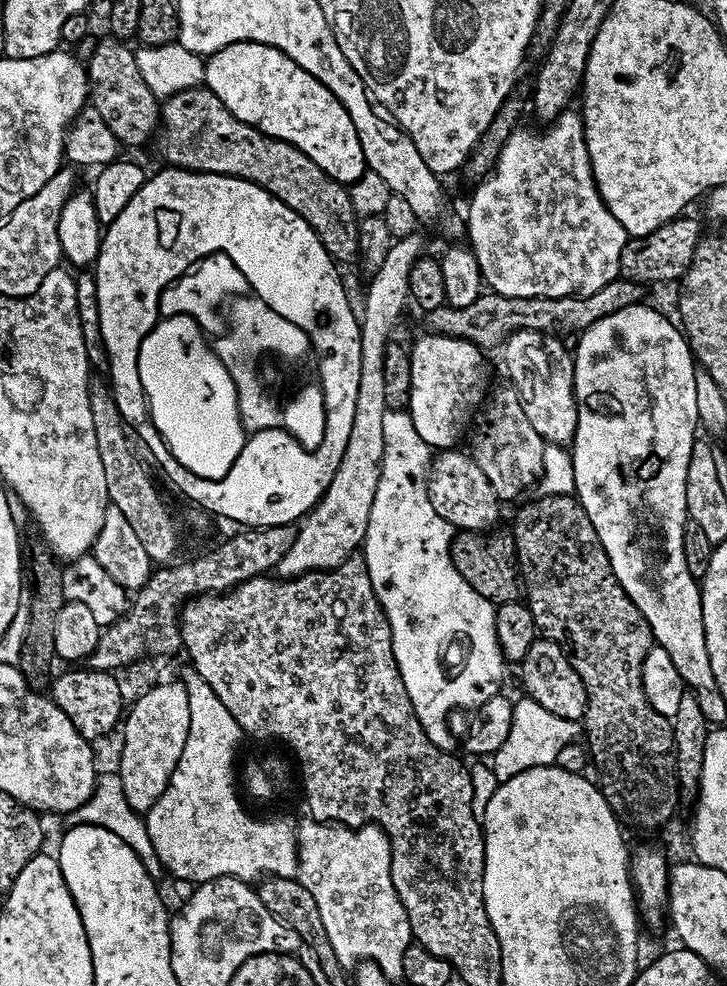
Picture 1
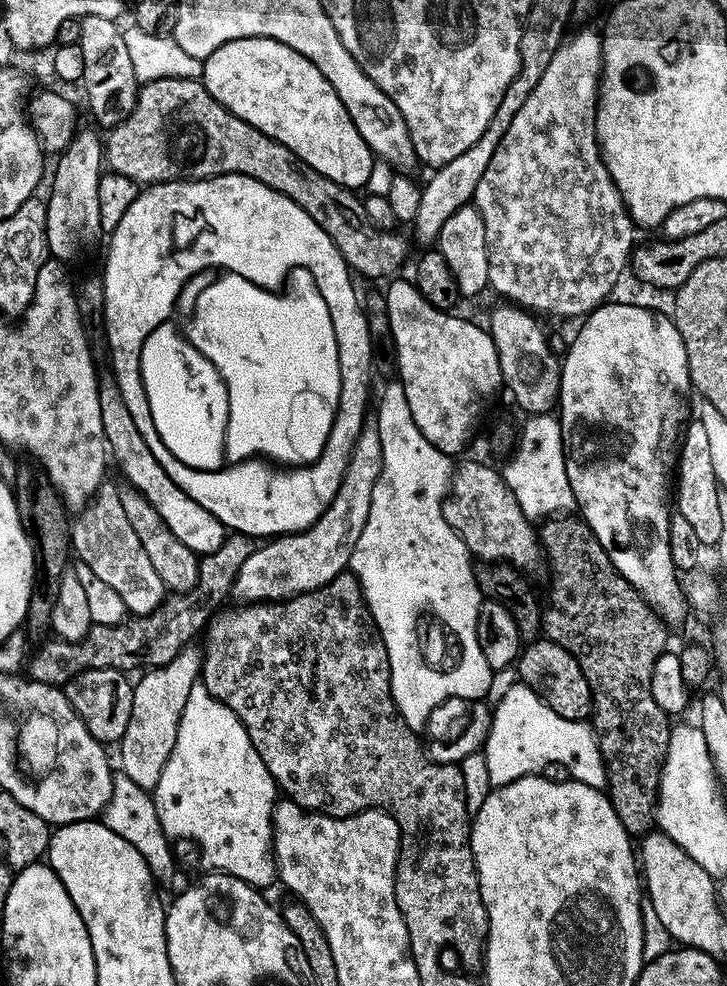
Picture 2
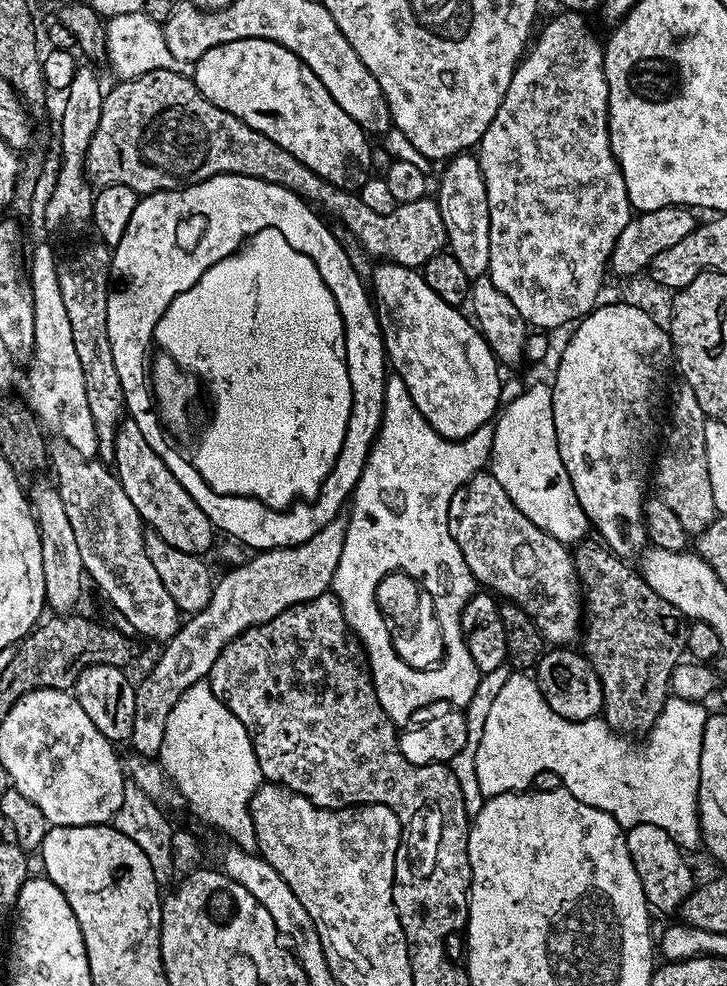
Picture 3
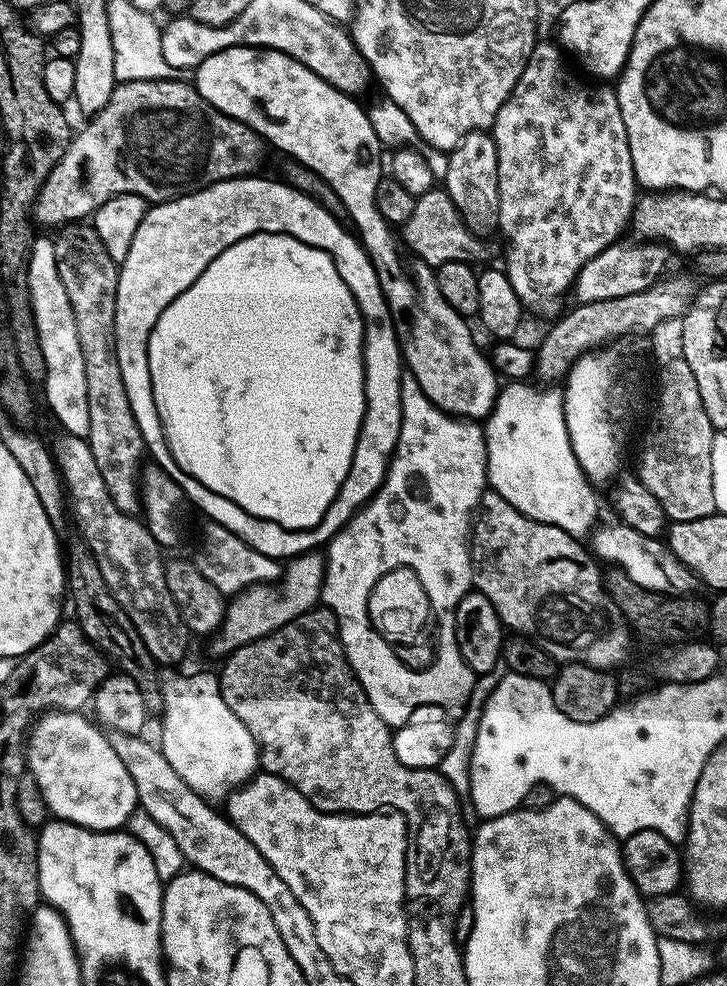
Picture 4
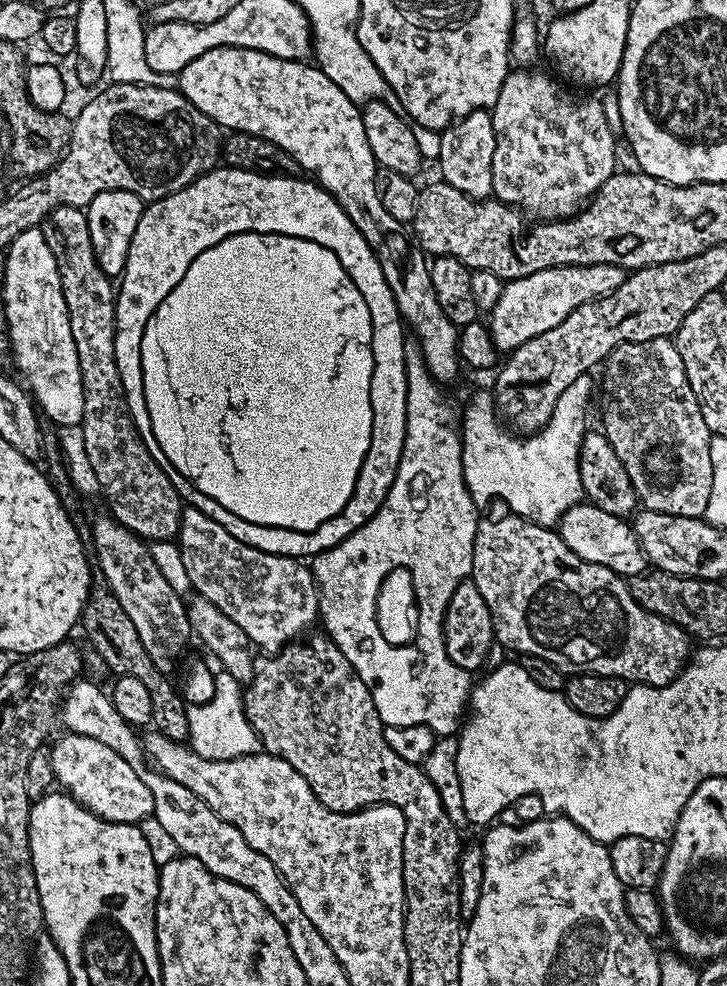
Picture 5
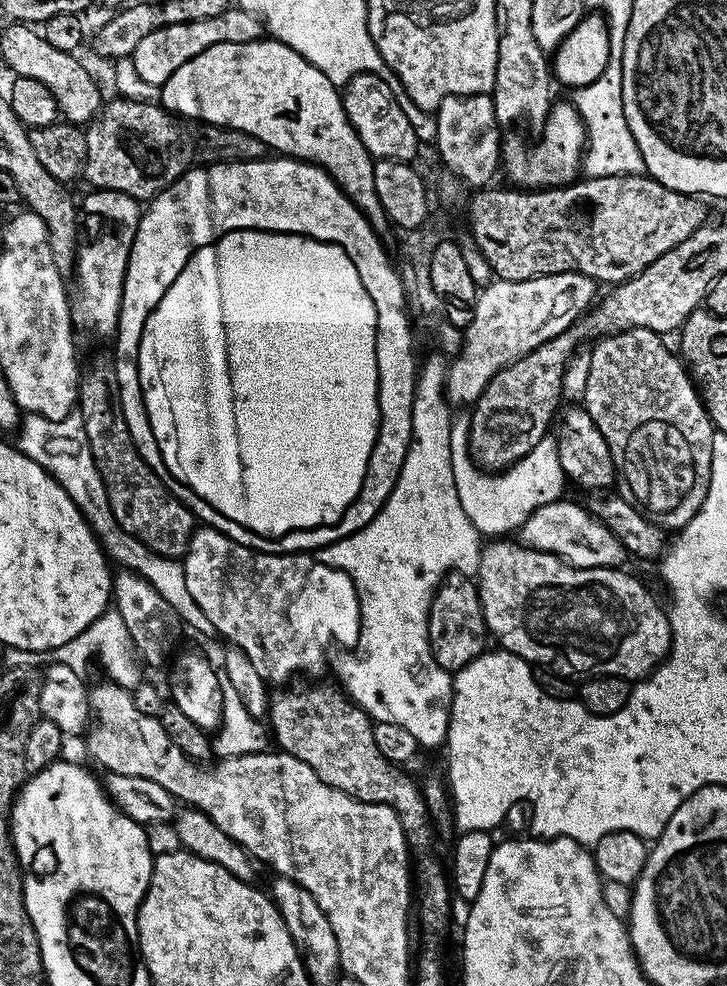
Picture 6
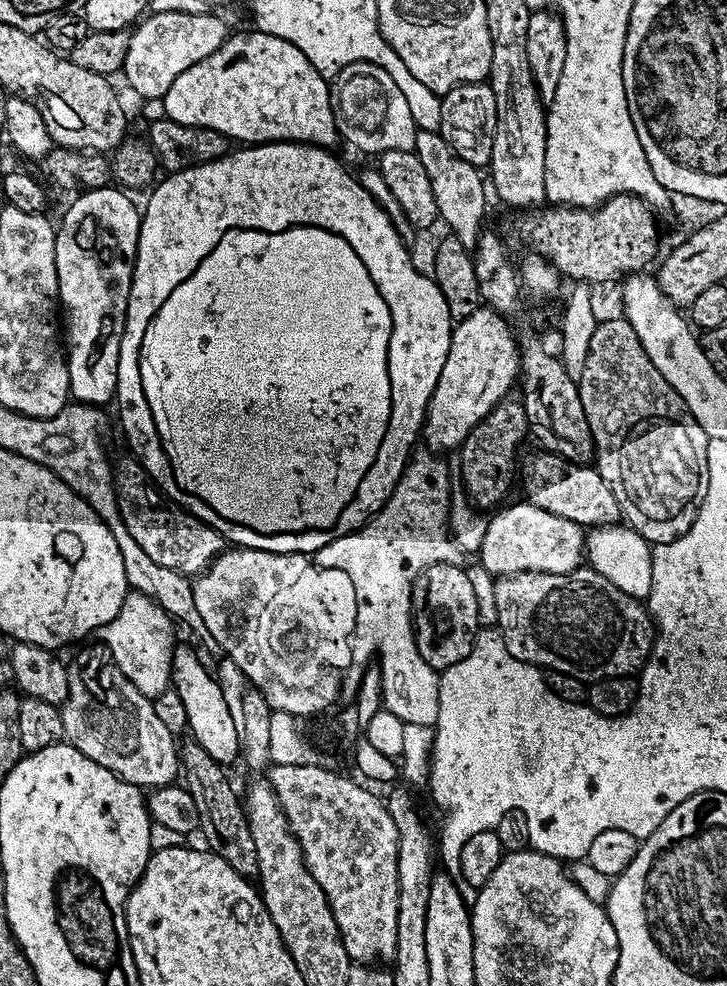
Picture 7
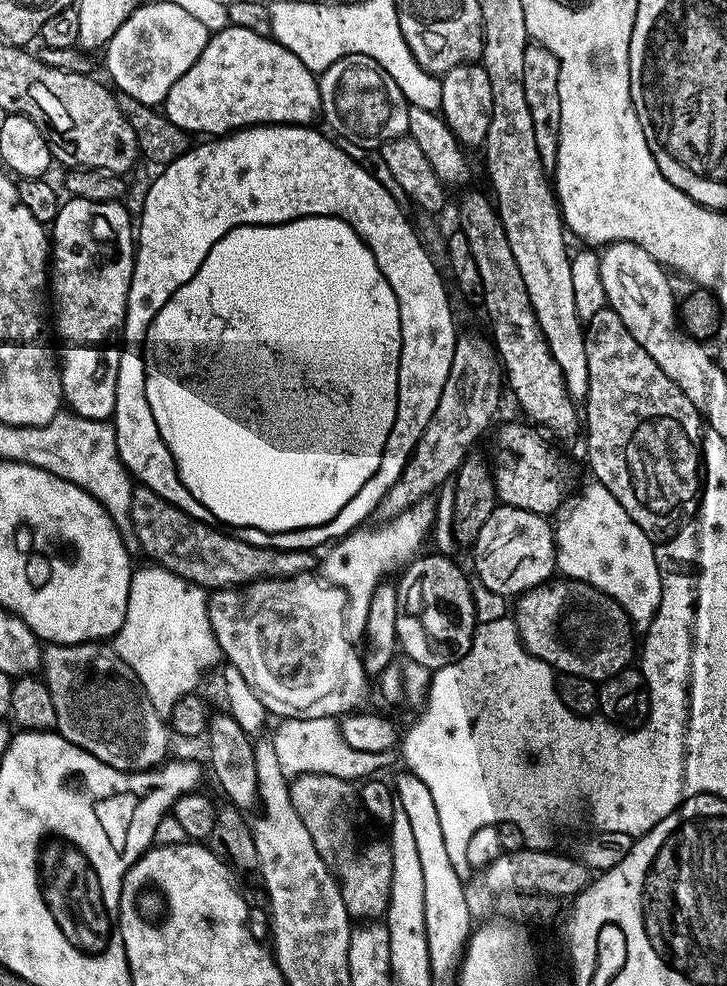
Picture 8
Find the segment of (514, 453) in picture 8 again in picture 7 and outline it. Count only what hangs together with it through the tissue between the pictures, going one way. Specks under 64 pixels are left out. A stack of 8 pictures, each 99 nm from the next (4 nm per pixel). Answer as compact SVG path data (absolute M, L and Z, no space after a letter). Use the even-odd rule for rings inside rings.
M545 450L540 454L533 458L528 468L528 481L524 484L528 491L527 503L550 510L550 514L558 514L558 518L566 518L585 530L592 527L604 530L621 523L622 509L618 498L614 498L614 490L610 490L595 466L575 464Z

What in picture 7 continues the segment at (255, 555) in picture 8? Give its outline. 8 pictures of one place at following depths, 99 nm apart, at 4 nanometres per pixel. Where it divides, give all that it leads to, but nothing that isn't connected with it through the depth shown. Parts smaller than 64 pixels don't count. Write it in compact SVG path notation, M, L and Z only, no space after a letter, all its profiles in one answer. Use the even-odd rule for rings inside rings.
M127 455L120 456L117 460L115 457L112 464L118 510L122 514L126 530L130 530L134 542L138 542L138 546L146 550L146 555L153 562L158 562L158 566L166 566L166 570L174 570L189 578L199 576L225 551L226 541L223 534L214 530L204 520L193 516L181 504L169 500L135 455Z

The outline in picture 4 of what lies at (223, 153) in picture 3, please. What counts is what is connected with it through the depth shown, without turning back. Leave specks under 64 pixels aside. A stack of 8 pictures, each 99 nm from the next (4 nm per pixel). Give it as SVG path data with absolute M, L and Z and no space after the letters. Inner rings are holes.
M152 79L117 83L106 104L88 120L89 124L77 136L75 133L69 139L36 193L34 220L37 225L64 226L69 222L83 221L91 217L96 206L110 196L134 194L145 198L160 198L201 182L227 180L251 173L255 169L252 167L259 162L266 144L253 128L248 128L210 106L196 93L189 81L187 84L184 80ZM434 186L429 192L415 197L412 213L404 220L402 230L404 230L402 240L409 253L417 261L425 260L429 266L445 264L451 260L477 262L476 260L484 256L484 244L476 237L479 235L465 224L454 202L440 186Z

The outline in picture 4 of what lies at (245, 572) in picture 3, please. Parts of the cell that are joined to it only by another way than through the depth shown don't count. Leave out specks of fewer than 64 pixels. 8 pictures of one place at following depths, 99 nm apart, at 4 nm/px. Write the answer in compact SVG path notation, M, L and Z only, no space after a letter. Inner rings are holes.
M319 551L301 552L283 565L282 579L267 584L252 584L244 591L235 593L227 601L224 610L224 623L218 629L212 648L221 654L227 654L242 644L249 644L290 622L303 612L317 607L321 603L324 591L325 557Z

